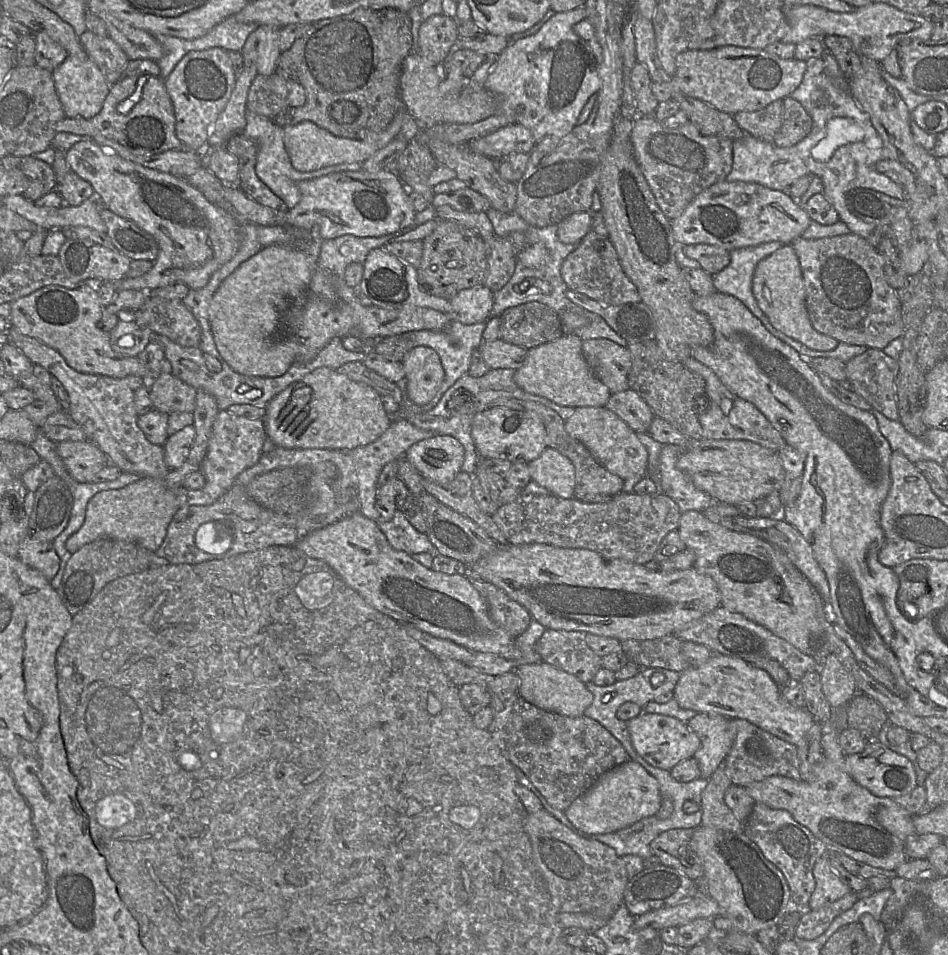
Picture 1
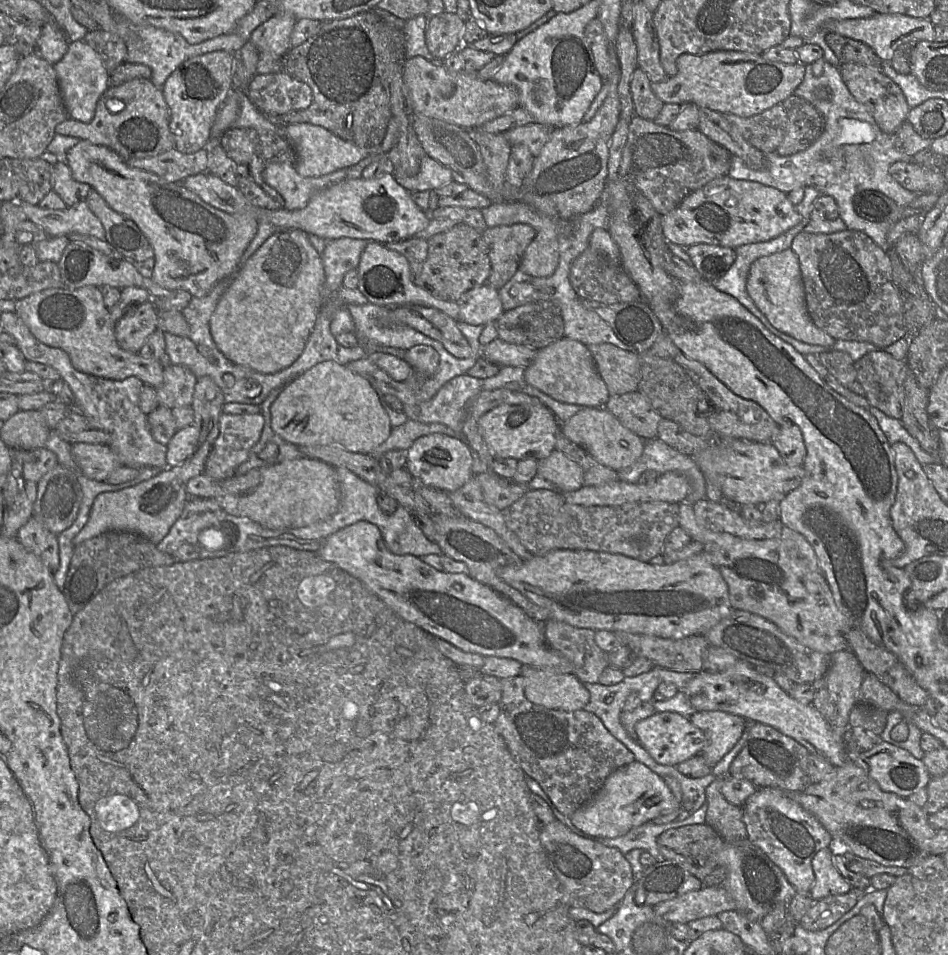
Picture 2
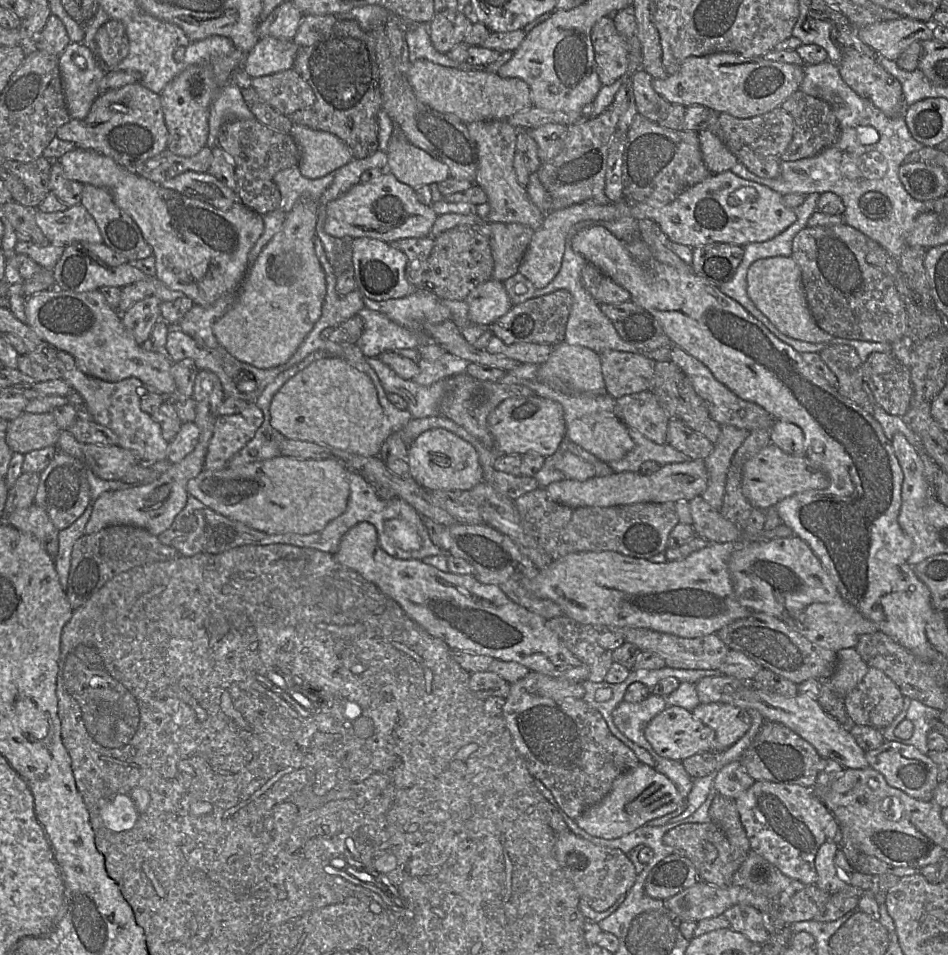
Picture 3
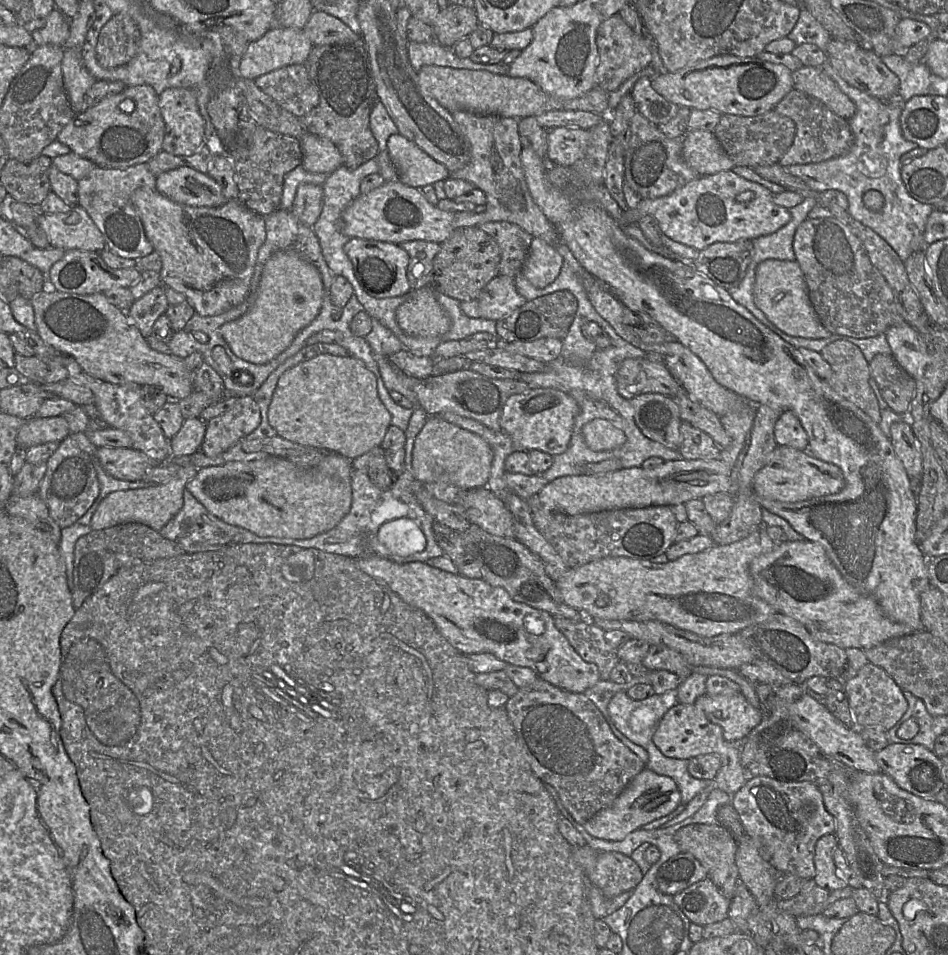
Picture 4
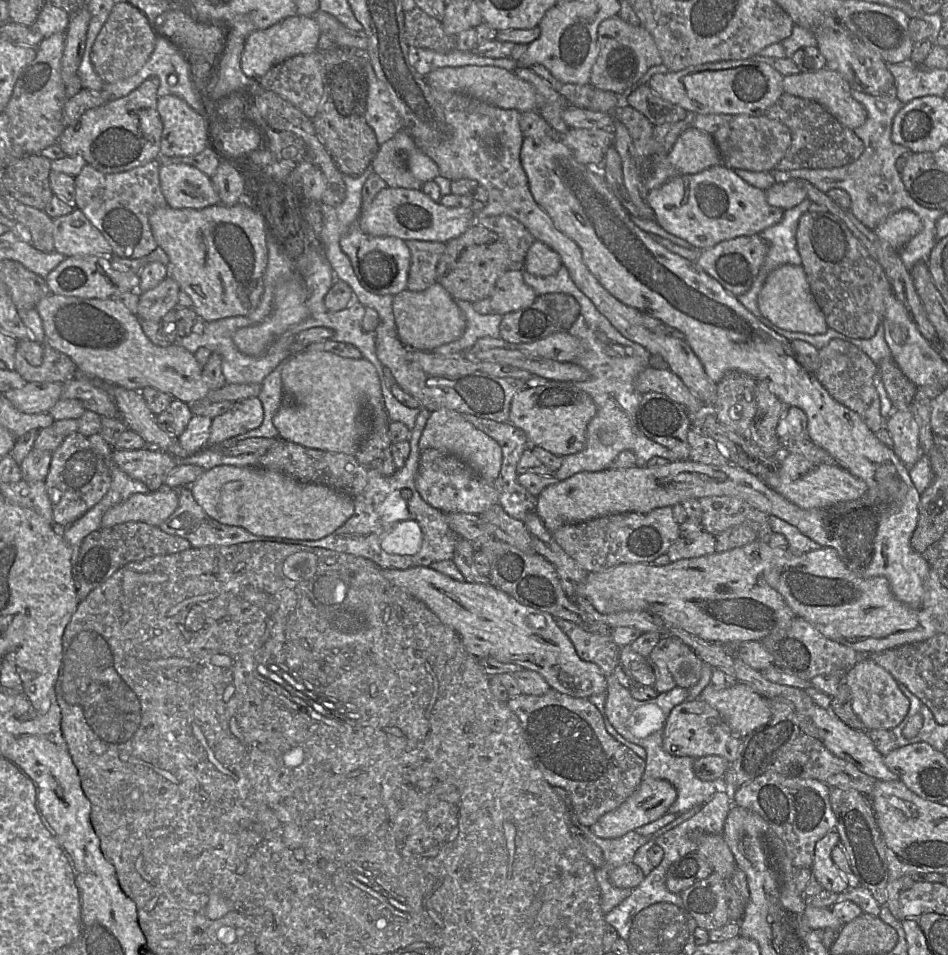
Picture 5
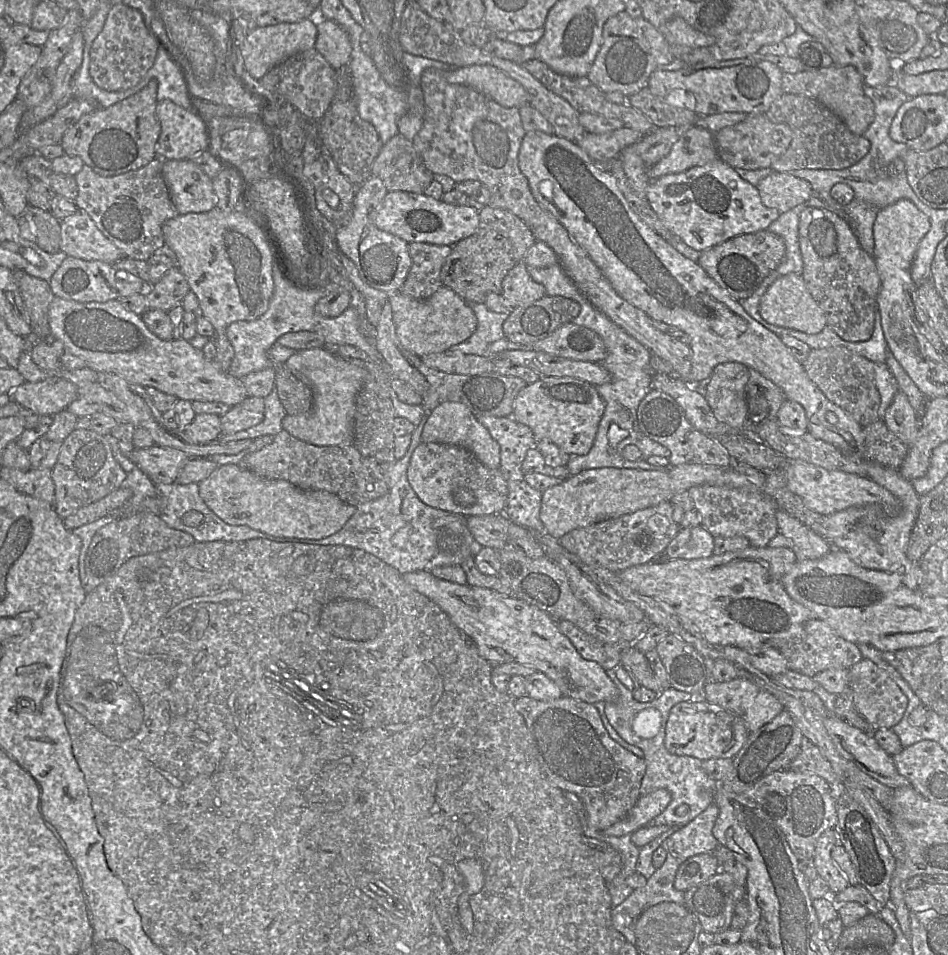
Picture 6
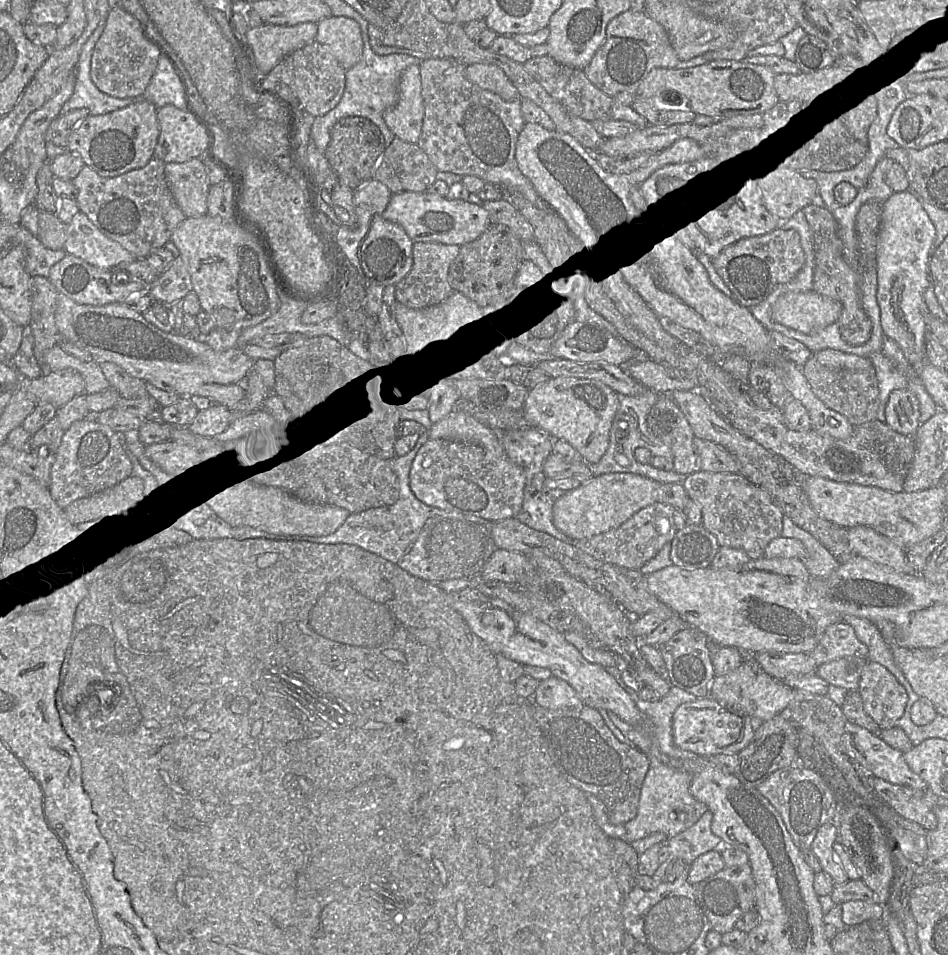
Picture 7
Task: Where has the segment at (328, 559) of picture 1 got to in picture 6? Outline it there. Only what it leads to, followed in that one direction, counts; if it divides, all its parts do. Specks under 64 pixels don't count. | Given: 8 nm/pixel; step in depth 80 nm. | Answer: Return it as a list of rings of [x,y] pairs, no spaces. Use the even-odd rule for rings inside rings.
[[[416,571],[402,576],[405,582],[437,604],[456,627],[471,637],[480,656],[492,665],[519,663],[533,667],[555,682],[563,696],[590,704],[613,702],[618,698],[619,690],[606,671],[597,662],[582,658],[571,641],[559,631],[556,620],[536,606],[490,589],[441,580],[431,572]]]

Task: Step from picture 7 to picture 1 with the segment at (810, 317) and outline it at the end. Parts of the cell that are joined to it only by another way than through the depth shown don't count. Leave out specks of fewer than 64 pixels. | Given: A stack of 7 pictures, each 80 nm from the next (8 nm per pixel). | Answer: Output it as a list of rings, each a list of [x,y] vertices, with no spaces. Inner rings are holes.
[[[783,245],[756,265],[752,293],[759,308],[777,331],[815,351],[831,351],[838,346],[835,338],[818,332],[810,322],[800,263],[792,245]]]

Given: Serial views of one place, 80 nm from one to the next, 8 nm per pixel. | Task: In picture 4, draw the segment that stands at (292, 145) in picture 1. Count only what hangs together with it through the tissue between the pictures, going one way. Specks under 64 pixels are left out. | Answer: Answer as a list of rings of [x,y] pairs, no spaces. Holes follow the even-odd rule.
[[[306,132],[299,138],[302,150],[302,167],[310,173],[331,173],[342,166],[338,148],[330,140]]]

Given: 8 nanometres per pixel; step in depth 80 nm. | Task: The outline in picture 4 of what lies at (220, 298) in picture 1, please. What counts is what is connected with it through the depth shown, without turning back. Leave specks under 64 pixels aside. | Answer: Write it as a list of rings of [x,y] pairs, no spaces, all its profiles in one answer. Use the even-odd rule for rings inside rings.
[[[300,184],[290,210],[300,224],[313,227],[321,213],[322,205],[322,186]],[[279,250],[266,261],[257,296],[246,313],[220,327],[233,353],[253,364],[266,364],[282,353],[295,336],[319,314],[323,281],[318,269],[292,250]]]

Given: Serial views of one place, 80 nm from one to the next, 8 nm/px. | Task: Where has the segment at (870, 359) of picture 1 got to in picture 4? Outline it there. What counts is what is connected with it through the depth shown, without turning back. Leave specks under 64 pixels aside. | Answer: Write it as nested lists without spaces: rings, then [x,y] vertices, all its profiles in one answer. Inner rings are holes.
[[[877,354],[870,362],[870,376],[882,398],[896,414],[907,416],[915,394],[916,380],[909,375],[892,355]]]

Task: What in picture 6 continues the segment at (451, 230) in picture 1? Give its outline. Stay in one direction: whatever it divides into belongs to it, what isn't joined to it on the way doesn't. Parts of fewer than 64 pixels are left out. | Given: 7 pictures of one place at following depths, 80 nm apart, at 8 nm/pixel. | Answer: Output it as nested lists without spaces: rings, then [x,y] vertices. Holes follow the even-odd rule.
[[[480,227],[475,233],[452,246],[442,269],[443,285],[452,289],[466,302],[484,303],[490,293],[502,292],[502,281],[517,264],[510,239],[493,228]]]

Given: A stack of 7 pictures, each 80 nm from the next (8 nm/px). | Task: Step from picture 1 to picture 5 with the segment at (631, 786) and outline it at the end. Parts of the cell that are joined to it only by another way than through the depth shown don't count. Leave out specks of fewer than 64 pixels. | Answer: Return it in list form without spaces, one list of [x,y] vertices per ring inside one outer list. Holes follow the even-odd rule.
[[[643,779],[636,791],[618,808],[602,815],[590,828],[600,838],[620,838],[638,827],[653,822],[665,815],[677,798],[677,790],[667,780]]]

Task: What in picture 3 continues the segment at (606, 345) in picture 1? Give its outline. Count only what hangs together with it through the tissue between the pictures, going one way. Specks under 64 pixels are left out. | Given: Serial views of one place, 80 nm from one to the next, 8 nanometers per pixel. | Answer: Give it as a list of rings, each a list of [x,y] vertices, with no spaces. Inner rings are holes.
[[[605,350],[599,356],[605,391],[614,399],[650,389],[656,362],[644,353]]]

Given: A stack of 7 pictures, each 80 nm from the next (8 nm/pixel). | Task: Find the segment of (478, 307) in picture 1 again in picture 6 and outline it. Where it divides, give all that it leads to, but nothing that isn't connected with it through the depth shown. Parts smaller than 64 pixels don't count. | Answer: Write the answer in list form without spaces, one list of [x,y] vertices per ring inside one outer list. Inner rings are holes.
[[[518,262],[502,281],[501,295],[514,307],[537,301],[544,297],[545,288],[535,282],[528,267],[523,262]]]

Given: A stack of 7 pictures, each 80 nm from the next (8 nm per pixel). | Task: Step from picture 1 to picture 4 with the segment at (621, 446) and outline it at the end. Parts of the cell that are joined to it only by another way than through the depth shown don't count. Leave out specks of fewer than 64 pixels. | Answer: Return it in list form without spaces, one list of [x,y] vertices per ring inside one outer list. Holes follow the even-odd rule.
[[[594,419],[582,428],[586,445],[593,451],[609,451],[626,442],[625,433],[607,420]]]

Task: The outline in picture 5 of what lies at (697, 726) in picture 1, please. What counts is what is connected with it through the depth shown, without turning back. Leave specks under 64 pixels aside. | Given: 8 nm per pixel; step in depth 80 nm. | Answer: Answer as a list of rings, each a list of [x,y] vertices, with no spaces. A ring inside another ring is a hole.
[[[742,682],[728,688],[716,688],[709,683],[698,699],[716,709],[738,738],[766,724],[772,716],[768,699]]]

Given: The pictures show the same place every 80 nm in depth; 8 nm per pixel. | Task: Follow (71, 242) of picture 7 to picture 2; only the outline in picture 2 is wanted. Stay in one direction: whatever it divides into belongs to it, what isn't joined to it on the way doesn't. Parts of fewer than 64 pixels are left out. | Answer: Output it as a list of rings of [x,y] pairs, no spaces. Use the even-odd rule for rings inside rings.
[[[85,200],[65,209],[43,209],[37,205],[18,201],[23,212],[49,237],[81,233],[105,239],[105,230]]]

